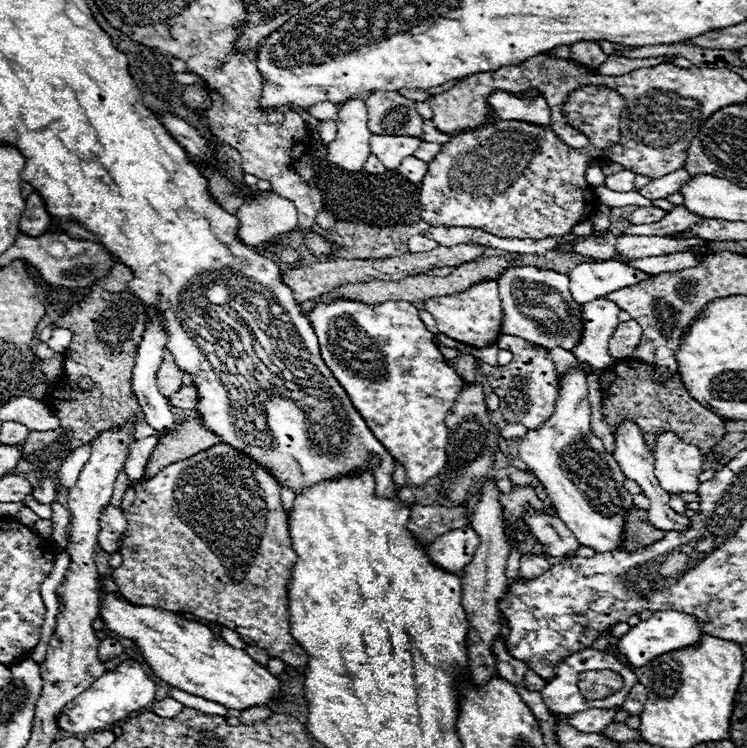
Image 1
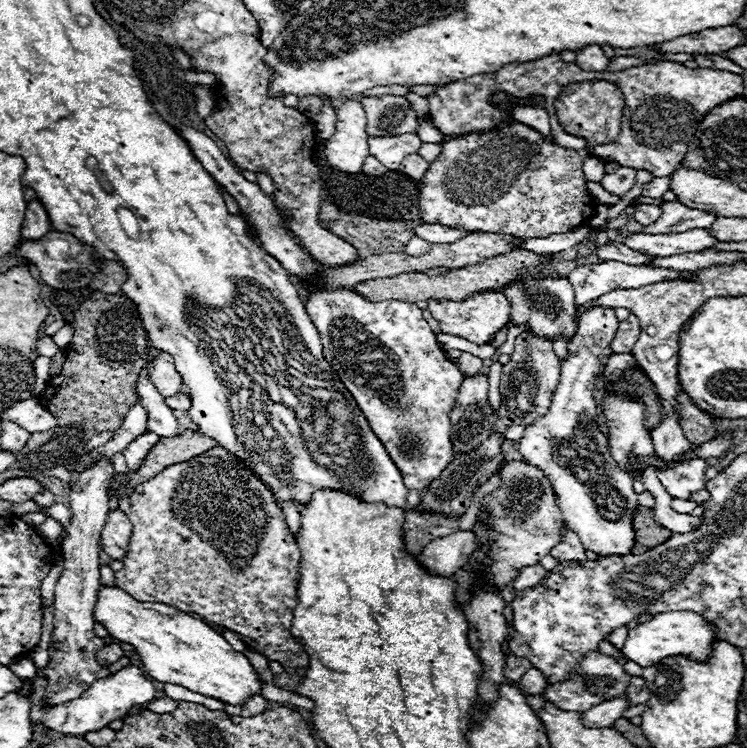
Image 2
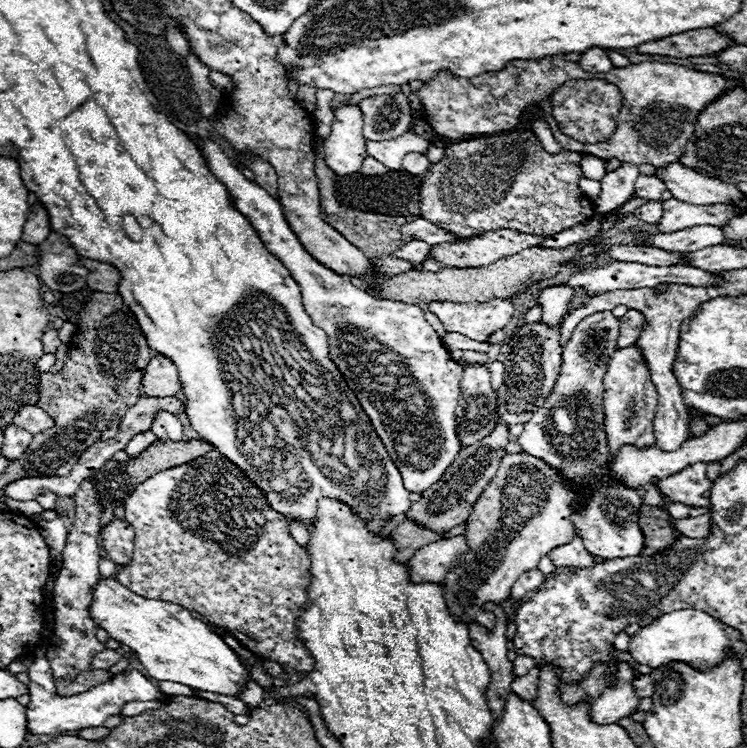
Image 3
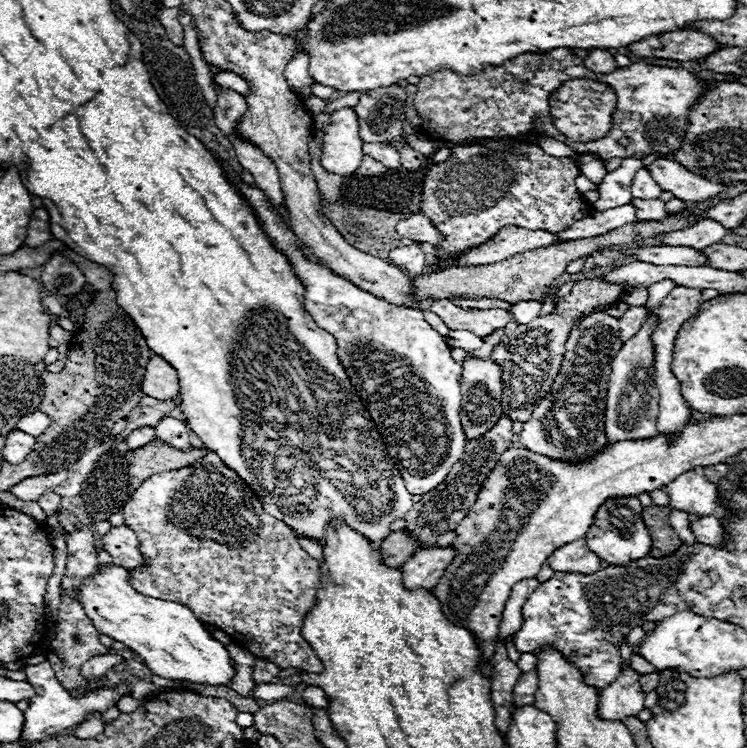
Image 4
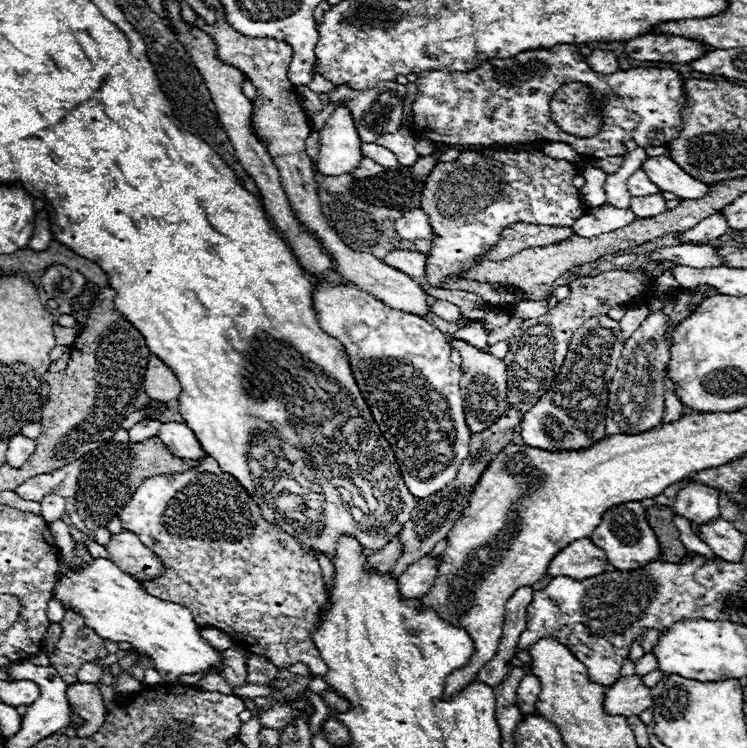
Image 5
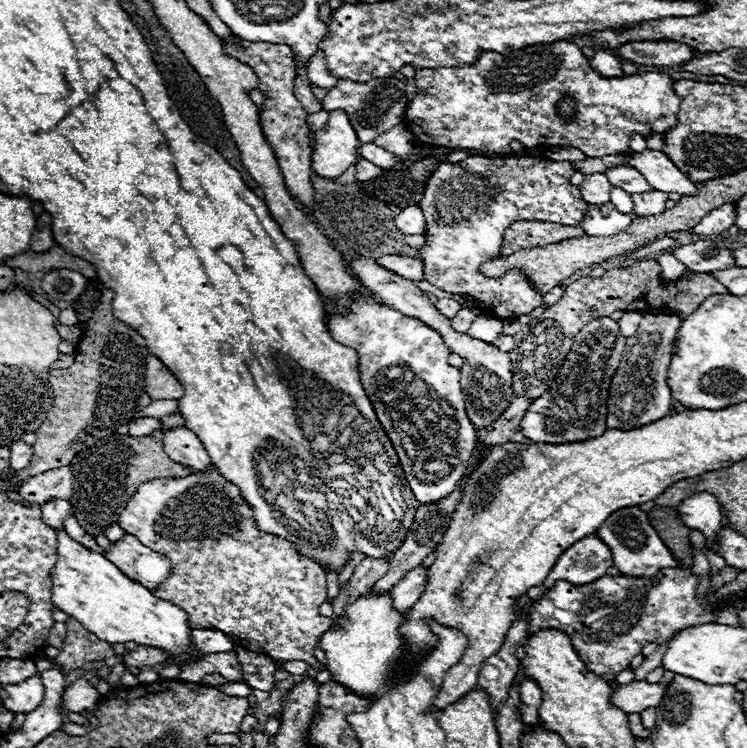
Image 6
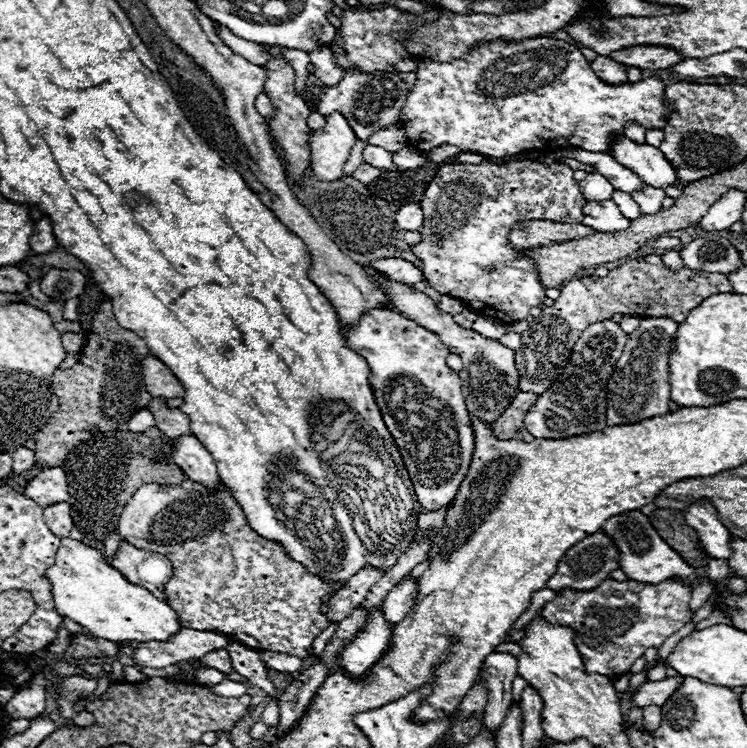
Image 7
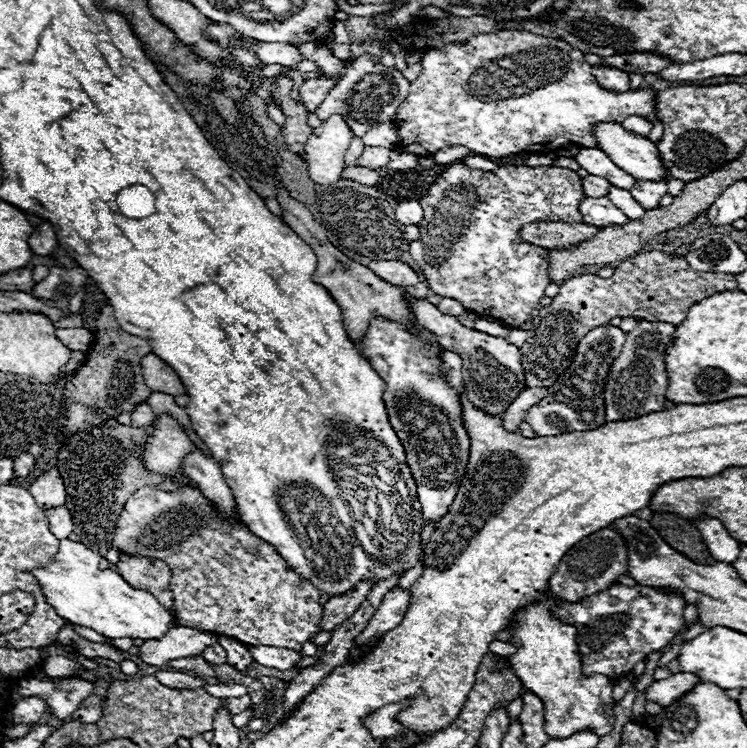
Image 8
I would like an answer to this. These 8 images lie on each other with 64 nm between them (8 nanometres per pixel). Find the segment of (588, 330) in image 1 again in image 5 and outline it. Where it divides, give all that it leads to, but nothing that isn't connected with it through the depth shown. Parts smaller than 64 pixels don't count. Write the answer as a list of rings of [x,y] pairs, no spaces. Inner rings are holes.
[[[606,314],[602,316],[594,316],[588,318],[570,338],[570,346],[568,346],[568,354],[560,366],[560,372],[554,380],[554,384],[550,386],[550,390],[530,408],[530,412],[526,412],[524,420],[522,420],[522,440],[526,446],[530,448],[540,448],[540,450],[582,450],[582,448],[590,448],[596,442],[600,442],[606,432],[604,432],[604,418],[606,418],[606,400],[608,400],[608,384],[610,378],[614,376],[616,370],[616,362],[618,356],[622,354],[624,348],[624,338],[620,336],[620,326],[616,320],[608,318]],[[624,502],[608,508],[602,514],[602,522],[598,524],[598,528],[590,534],[590,540],[604,550],[606,560],[618,570],[636,570],[650,560],[660,560],[658,540],[654,538],[654,532],[646,522],[646,512],[640,502]]]

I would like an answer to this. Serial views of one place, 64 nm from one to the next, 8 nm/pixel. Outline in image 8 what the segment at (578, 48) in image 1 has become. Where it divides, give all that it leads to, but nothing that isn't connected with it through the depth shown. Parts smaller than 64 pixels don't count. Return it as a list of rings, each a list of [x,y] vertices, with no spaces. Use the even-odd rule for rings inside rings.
[[[596,64],[596,66],[592,66],[592,74],[602,88],[608,88],[608,90],[628,90],[630,88],[628,74],[618,68]]]

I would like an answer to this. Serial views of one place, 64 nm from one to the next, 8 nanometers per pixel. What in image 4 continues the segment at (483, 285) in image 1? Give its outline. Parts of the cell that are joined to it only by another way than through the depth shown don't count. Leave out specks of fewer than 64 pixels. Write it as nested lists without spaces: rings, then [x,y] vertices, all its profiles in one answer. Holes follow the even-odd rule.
[[[434,300],[430,310],[438,314],[450,330],[468,330],[480,338],[504,328],[512,320],[510,310],[506,308],[460,308],[450,300]]]

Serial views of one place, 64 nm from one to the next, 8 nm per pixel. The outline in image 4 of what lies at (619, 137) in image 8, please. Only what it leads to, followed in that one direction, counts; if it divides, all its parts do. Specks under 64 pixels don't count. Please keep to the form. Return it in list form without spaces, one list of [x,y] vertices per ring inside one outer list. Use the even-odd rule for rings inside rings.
[[[658,158],[650,166],[650,176],[658,180],[662,190],[668,190],[674,194],[674,198],[680,198],[684,202],[704,202],[720,192],[724,192],[722,184],[706,182],[706,178],[700,178],[698,174],[686,170],[682,164],[666,158]]]

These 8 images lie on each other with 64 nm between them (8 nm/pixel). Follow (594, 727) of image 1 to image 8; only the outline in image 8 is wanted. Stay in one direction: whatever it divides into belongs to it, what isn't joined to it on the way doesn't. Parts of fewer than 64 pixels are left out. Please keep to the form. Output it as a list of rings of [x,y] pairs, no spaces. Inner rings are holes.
[[[672,674],[666,680],[656,680],[646,688],[646,702],[656,702],[660,706],[668,706],[670,702],[674,702],[674,698],[680,698],[682,694],[686,694],[686,690],[690,690],[690,686],[694,686],[694,682],[702,682],[698,676],[694,674]]]

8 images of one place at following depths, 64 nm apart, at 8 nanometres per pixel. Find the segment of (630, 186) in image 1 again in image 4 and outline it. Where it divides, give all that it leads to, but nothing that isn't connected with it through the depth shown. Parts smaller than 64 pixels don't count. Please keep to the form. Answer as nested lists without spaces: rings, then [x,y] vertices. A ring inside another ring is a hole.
[[[624,158],[622,166],[616,168],[614,172],[608,172],[606,178],[600,184],[600,198],[594,202],[594,208],[598,212],[616,208],[616,206],[624,206],[632,200],[630,194],[630,186],[634,180],[634,174],[642,168],[642,160],[640,158]]]

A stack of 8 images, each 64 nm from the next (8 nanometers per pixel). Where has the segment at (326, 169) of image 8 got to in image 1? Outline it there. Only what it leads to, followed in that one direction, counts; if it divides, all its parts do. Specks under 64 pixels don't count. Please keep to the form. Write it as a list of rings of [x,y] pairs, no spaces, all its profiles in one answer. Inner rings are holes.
[[[354,98],[346,102],[346,106],[338,108],[338,132],[328,146],[328,160],[342,170],[362,170],[370,156],[370,136],[364,100]]]

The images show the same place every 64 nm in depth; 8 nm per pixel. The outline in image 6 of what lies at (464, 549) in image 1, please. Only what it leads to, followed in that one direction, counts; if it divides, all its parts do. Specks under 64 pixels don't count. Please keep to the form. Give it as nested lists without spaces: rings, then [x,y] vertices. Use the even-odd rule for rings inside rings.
[[[422,566],[412,568],[412,570],[392,588],[394,608],[396,608],[396,610],[410,610],[410,608],[418,602],[418,598],[422,596],[426,584],[428,584],[428,568],[422,568]]]

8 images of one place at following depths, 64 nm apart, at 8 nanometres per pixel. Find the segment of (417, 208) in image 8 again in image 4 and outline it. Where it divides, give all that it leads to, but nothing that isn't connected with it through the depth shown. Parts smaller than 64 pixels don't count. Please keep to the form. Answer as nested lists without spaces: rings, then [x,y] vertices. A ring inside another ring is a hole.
[[[412,214],[410,218],[406,220],[400,220],[398,226],[396,226],[396,232],[402,236],[402,238],[410,238],[414,242],[428,242],[432,246],[438,246],[444,236],[432,226],[432,222],[424,216],[424,214]]]

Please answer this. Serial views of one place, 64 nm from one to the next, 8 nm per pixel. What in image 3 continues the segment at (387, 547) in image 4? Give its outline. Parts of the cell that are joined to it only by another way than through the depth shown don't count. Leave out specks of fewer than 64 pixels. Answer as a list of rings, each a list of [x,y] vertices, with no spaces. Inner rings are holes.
[[[406,518],[394,532],[392,532],[392,538],[394,538],[394,544],[398,548],[396,552],[396,558],[400,562],[408,562],[422,546],[430,544],[430,542],[436,542],[444,536],[444,532],[432,532],[420,524],[416,524],[414,520]]]

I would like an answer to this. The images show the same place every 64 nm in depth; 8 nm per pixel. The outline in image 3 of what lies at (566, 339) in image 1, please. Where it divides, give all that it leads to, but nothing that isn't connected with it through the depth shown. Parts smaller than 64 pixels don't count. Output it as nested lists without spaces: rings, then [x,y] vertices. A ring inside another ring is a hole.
[[[566,284],[548,286],[544,290],[538,290],[534,294],[534,298],[536,298],[536,306],[542,308],[540,322],[544,322],[548,326],[560,324],[564,320],[564,316],[568,314],[572,296],[574,296],[574,288],[570,288]]]

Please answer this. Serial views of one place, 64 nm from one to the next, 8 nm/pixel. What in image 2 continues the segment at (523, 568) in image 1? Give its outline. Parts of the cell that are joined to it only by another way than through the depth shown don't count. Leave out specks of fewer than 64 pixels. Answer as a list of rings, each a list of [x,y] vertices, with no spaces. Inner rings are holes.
[[[540,562],[534,564],[534,566],[526,566],[524,570],[520,570],[518,578],[514,580],[514,588],[516,590],[522,590],[522,588],[536,586],[544,578],[544,574],[546,574],[546,570],[544,570],[544,566]]]

